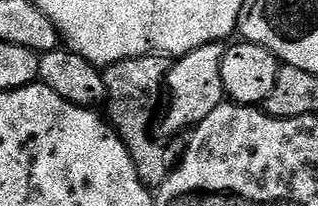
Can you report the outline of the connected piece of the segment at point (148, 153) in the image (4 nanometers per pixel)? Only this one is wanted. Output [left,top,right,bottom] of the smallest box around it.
[103,53,173,189]

